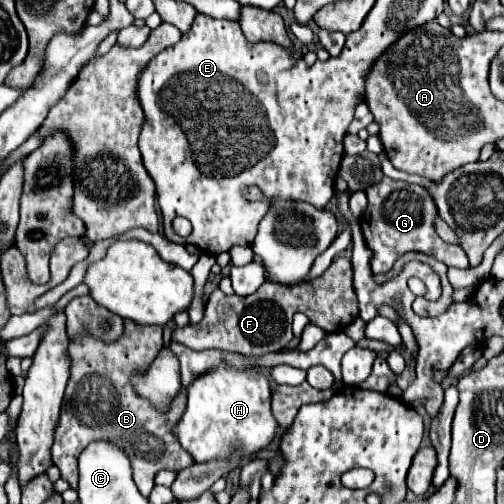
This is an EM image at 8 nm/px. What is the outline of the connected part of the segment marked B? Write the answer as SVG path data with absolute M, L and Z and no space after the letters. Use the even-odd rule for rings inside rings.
M123 319L123 333L119 341L105 343L99 341L99 337L91 337L89 331L83 331L71 343L87 343L87 357L75 355L75 363L71 365L71 377L65 389L61 417L51 447L53 463L59 467L61 479L65 479L71 489L77 491L79 453L91 441L111 441L127 453L133 469L133 481L148 499L155 486L157 471L179 471L193 465L193 457L189 457L189 453L171 435L171 427L183 413L183 393L171 401L167 411L159 411L145 397L139 397L131 383L131 379L135 375L143 375L147 365L159 355L163 347L163 327L139 325L135 321Z

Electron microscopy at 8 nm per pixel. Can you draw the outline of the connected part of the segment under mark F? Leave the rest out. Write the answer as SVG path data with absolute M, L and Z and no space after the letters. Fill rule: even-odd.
M335 257L331 267L327 267L327 271L313 279L313 281L305 281L301 285L293 285L293 287L285 287L273 281L265 281L255 293L247 295L247 297L239 297L239 295L225 295L221 289L215 289L209 299L207 299L207 307L205 307L205 317L201 323L197 325L187 325L187 327L175 327L173 331L173 341L181 341L183 345L191 347L191 349L221 349L221 351L233 351L233 353L241 353L241 355L265 355L265 353L277 353L283 351L291 339L291 321L293 315L301 311L305 313L313 325L321 327L325 333L335 333L335 331L345 331L359 315L357 309L357 295L353 289L353 265L347 257Z

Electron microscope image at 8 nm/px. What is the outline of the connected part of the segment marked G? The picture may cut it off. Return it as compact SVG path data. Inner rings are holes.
M383 177L379 183L365 189L369 205L365 213L361 215L361 231L365 237L367 247L371 249L371 271L385 273L393 267L395 259L407 251L423 251L435 255L439 261L443 261L447 267L469 267L467 255L459 245L445 243L433 227L433 221L437 217L437 209L429 193L419 185L409 185L405 181L393 181L389 177Z

